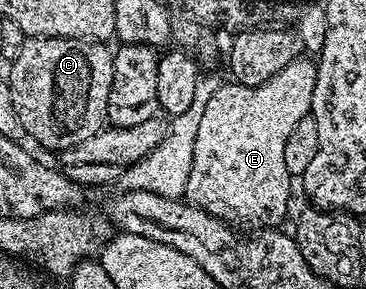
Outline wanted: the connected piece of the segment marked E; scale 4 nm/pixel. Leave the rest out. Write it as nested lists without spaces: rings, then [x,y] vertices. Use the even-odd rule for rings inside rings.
[[[300,57],[295,59],[289,65],[285,65],[285,69],[281,69],[281,73],[277,73],[269,81],[265,81],[256,87],[241,85],[234,81],[224,82],[215,90],[213,97],[209,97],[209,105],[205,105],[205,114],[201,116],[201,125],[197,129],[197,141],[193,145],[193,169],[189,169],[189,183],[185,192],[186,202],[208,211],[213,217],[231,224],[236,229],[275,229],[282,224],[279,222],[287,215],[287,202],[291,199],[291,183],[293,183],[293,176],[289,173],[289,169],[285,169],[285,141],[289,137],[289,133],[293,133],[297,121],[310,116],[313,85],[317,85],[317,66],[312,60],[310,63],[307,59],[310,58]]]

